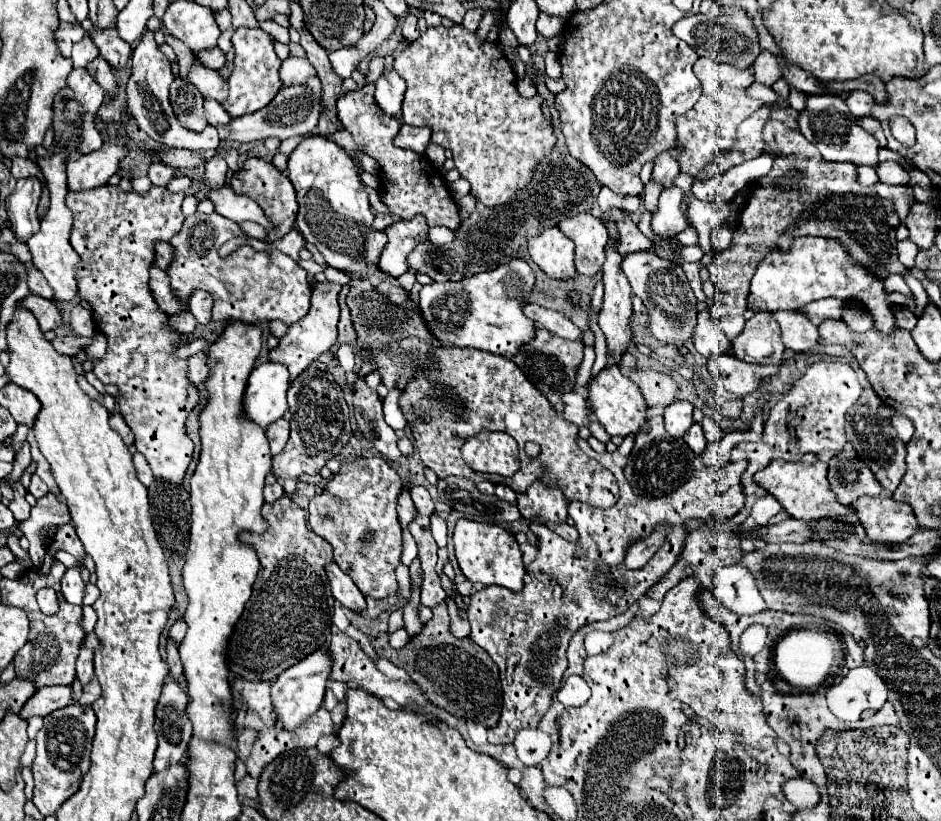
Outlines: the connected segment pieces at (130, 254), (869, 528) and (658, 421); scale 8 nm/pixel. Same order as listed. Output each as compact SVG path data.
M193 180L191 190L179 194L171 194L167 188L155 186L147 194L123 192L119 186L109 184L67 194L67 206L73 212L71 246L81 256L77 274L79 298L91 306L97 330L107 338L107 354L105 358L93 362L93 372L103 384L115 384L119 388L117 404L121 416L135 434L135 448L147 458L155 480L165 480L175 486L183 484L187 468L193 460L195 444L185 432L185 422L193 408L199 404L199 390L187 378L187 360L175 356L175 350L179 346L187 346L189 338L169 328L169 316L157 306L149 288L149 270L155 262L155 242L169 242L179 232L185 220L181 214L181 202L187 194L195 194L199 188L201 184Z
M863 496L851 504L871 542L903 544L919 530L911 506L893 498Z
M663 416L647 418L647 426L649 426L647 432L639 432L635 436L635 446L629 454L629 462L623 468L623 472L637 496L657 498L657 496L677 490L683 482L687 482L691 478L695 452L689 450L685 440L671 438L671 434L667 434L667 430L663 426Z

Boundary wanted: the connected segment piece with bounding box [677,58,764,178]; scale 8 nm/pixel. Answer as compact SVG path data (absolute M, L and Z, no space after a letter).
M699 58L693 66L693 72L701 80L703 94L699 102L677 120L677 142L681 146L681 154L677 156L677 160L681 172L695 178L717 156L731 152L733 144L737 142L739 124L764 103L755 98L747 98L745 94L745 88L753 84L751 70L741 70L731 64L715 62L711 58Z

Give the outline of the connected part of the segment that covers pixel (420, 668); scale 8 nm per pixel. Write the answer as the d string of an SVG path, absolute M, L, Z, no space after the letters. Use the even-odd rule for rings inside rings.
M443 602L433 608L433 618L403 648L399 650L391 648L387 632L381 632L371 644L377 656L387 658L395 666L403 668L435 706L441 706L459 718L469 718L473 722L491 728L497 724L501 714L499 668L481 646L477 646L471 638L453 636L449 626L451 626L451 618ZM443 646L455 646L455 648L443 648Z

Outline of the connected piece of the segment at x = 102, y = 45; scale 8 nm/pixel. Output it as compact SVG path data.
M111 28L111 30L95 30L91 32L91 40L97 44L101 56L115 68L115 70L121 70L127 66L127 62L131 60L131 44L123 42L119 36L117 36L117 30Z

